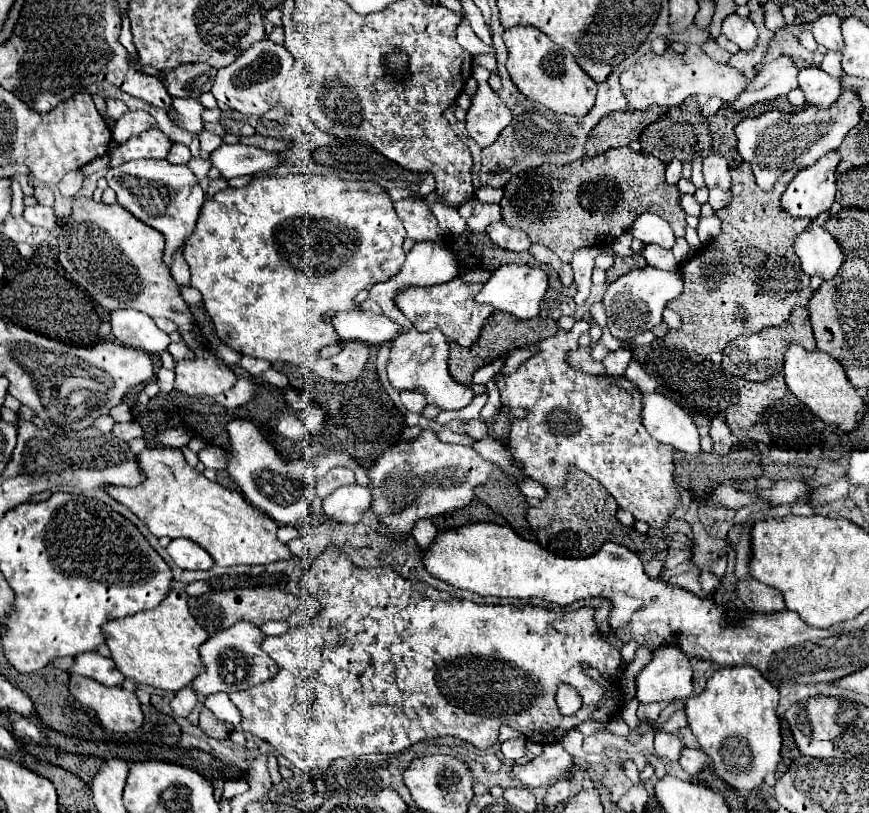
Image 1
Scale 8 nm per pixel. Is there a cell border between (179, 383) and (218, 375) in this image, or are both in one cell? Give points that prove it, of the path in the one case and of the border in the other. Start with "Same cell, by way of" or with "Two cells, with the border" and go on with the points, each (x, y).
Same cell, by way of (217, 373)

